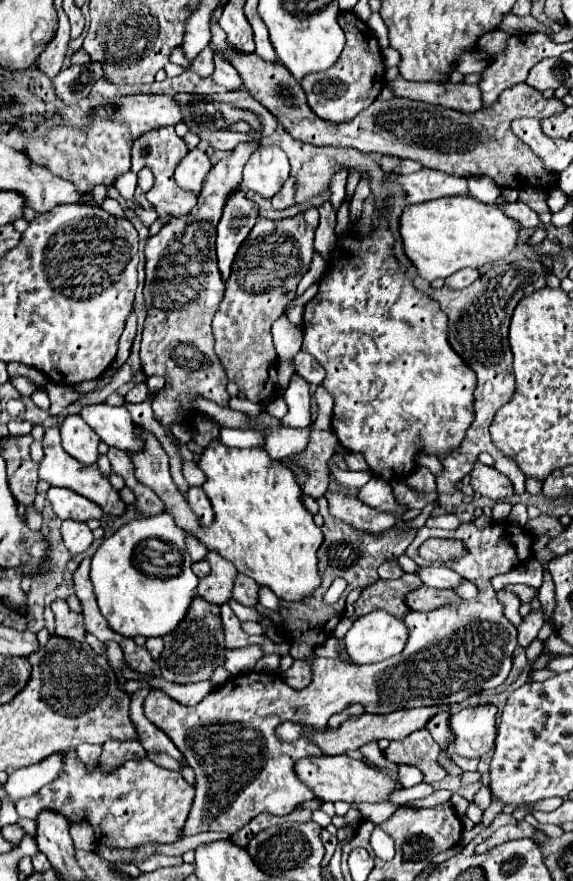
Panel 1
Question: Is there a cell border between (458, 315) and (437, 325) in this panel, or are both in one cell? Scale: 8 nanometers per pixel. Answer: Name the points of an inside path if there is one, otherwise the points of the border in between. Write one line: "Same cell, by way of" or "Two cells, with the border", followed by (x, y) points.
Two cells, with the border (420, 290), (427, 294), (428, 297), (436, 300), (439, 303), (440, 309), (447, 315), (447, 340), (451, 348), (462, 358)

